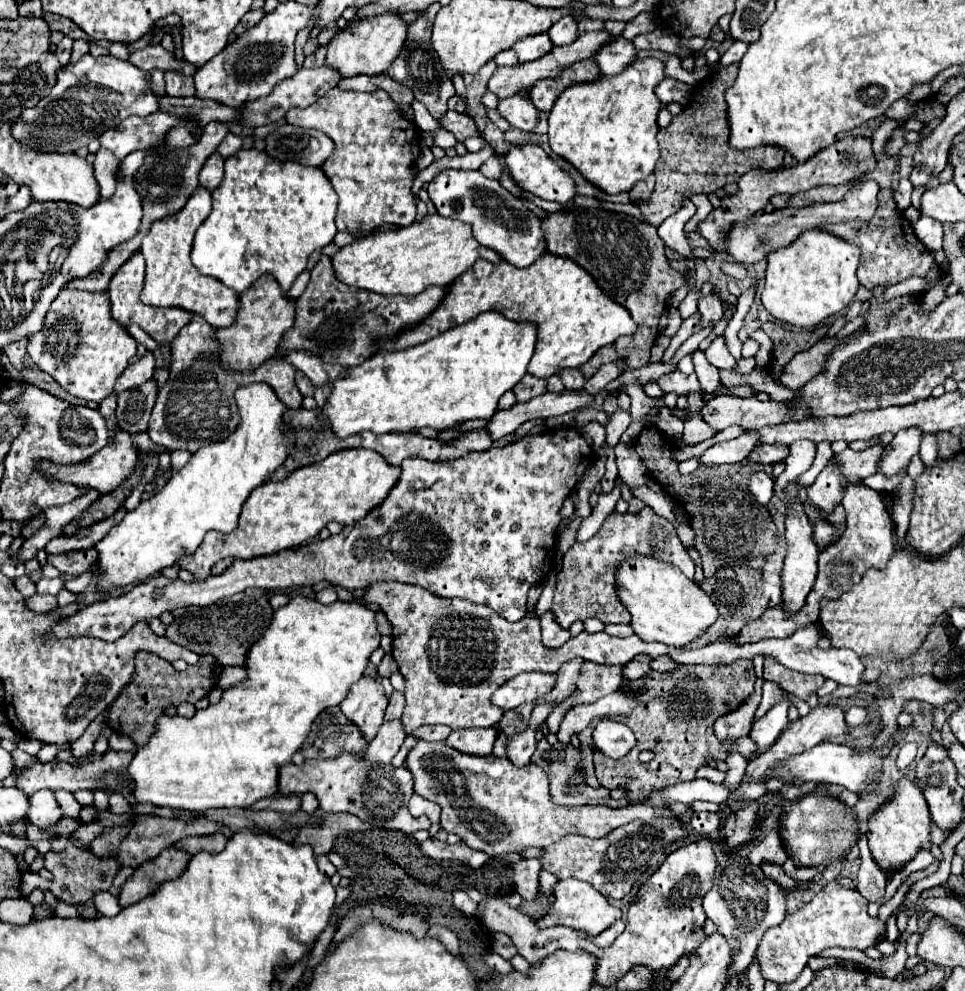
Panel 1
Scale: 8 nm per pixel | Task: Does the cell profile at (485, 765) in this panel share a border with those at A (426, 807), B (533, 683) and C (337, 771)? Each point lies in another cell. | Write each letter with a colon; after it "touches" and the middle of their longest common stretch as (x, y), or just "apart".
A: touches (431, 801)
B: apart
C: touches (412, 778)

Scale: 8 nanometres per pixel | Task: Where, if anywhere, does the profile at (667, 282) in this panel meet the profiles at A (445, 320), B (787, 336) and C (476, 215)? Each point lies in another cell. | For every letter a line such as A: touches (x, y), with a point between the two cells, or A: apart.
A: touches (606, 294)
B: apart
C: touches (543, 235)

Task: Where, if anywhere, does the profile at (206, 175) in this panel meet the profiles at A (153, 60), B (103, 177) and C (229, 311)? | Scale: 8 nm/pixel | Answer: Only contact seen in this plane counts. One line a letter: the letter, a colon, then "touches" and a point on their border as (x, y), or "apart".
A: apart
B: apart
C: touches (204, 188)

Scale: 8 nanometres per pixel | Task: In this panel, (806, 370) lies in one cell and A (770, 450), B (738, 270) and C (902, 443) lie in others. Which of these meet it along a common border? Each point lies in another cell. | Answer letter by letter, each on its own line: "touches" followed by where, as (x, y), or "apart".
A: apart
B: apart
C: apart

